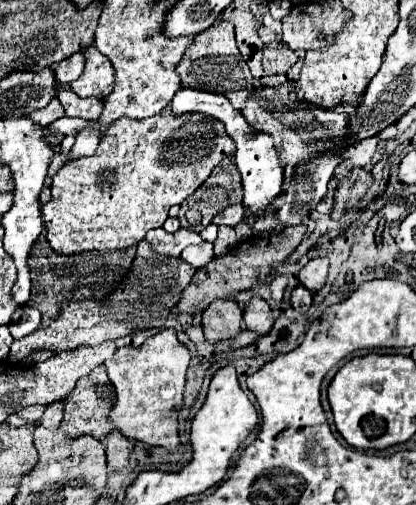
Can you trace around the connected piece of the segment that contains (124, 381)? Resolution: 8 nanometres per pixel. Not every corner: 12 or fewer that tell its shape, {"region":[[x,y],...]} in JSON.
{"region":[[174,328],[104,362],[114,428],[176,452],[190,352]]}

